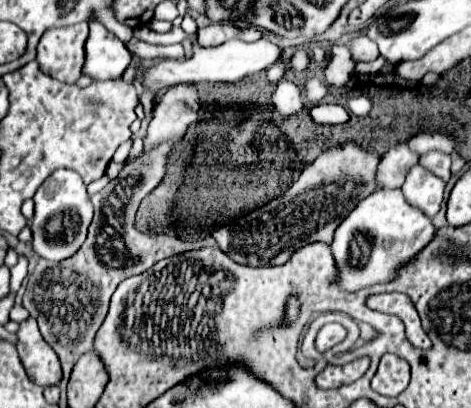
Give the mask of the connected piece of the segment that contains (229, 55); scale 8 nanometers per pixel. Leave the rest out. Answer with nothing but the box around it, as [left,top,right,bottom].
[143,37,281,95]

